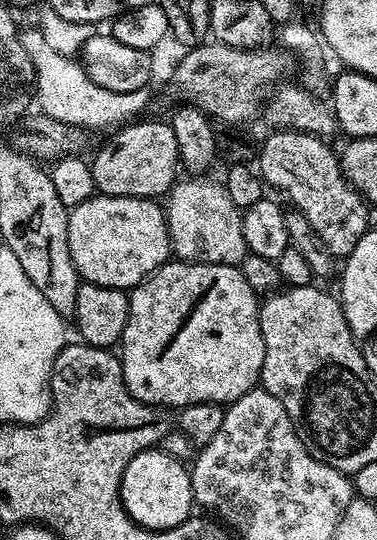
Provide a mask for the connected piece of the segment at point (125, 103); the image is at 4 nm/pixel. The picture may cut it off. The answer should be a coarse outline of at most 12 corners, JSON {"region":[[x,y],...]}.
{"region":[[39,27],[18,36],[47,119],[93,129],[145,104],[143,91],[92,83]]}

